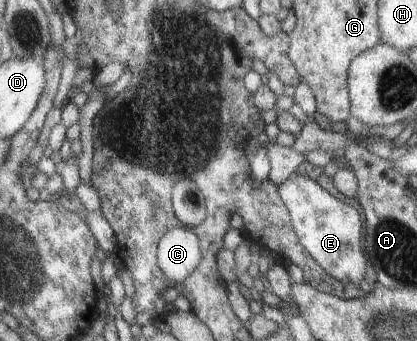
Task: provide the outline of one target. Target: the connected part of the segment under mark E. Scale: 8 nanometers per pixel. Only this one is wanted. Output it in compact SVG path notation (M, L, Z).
M294 171L277 185L277 193L290 218L290 226L310 258L334 280L359 286L366 272L362 215L352 205L331 196L314 180Z

